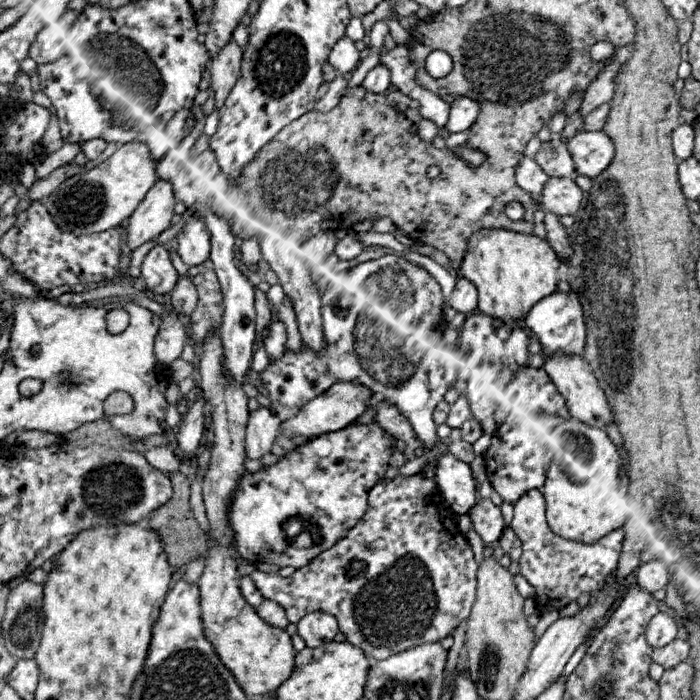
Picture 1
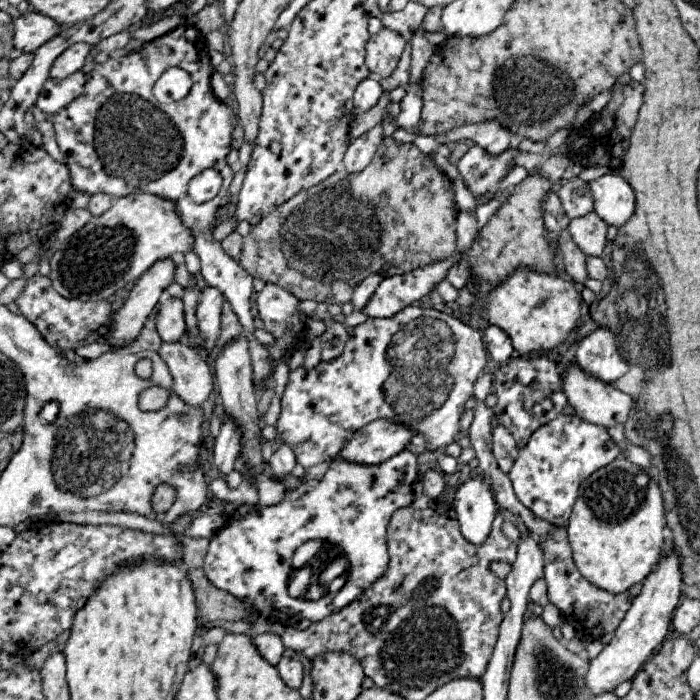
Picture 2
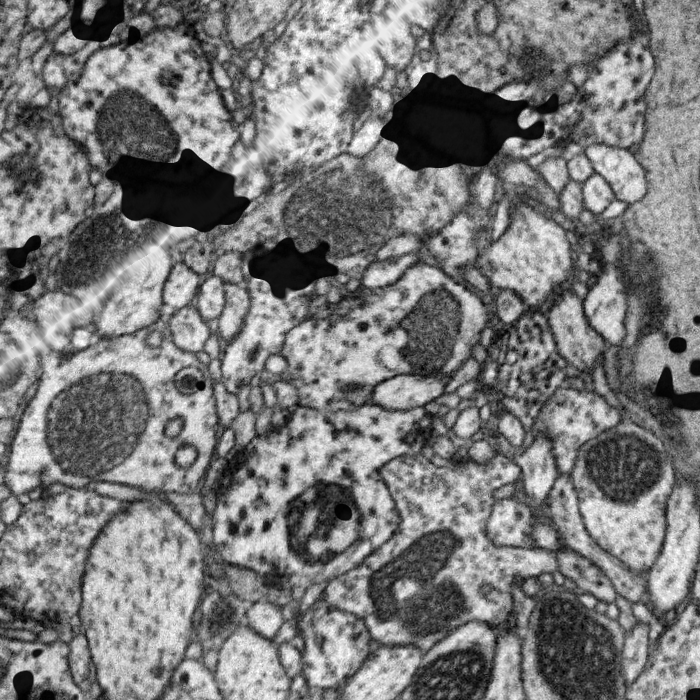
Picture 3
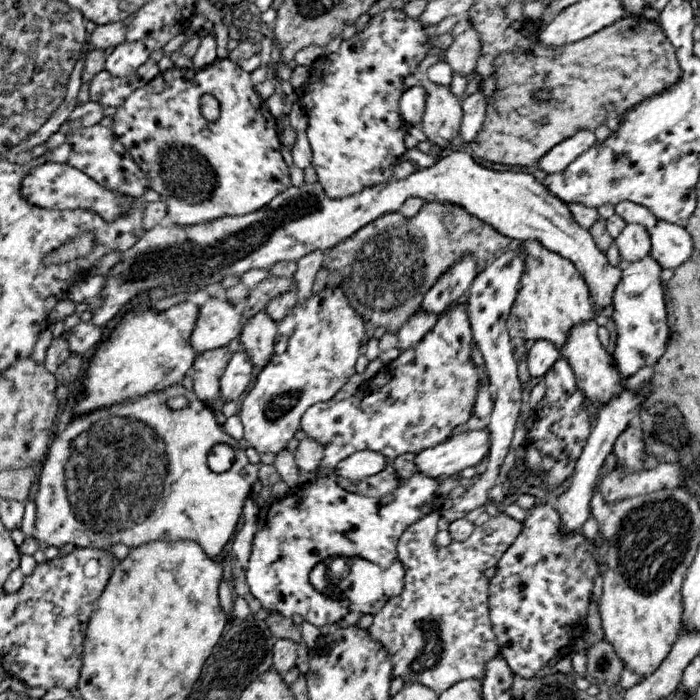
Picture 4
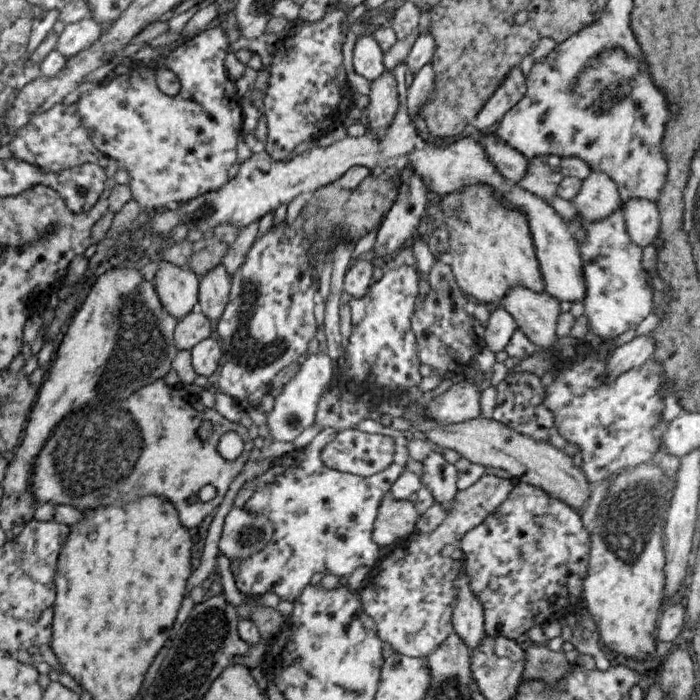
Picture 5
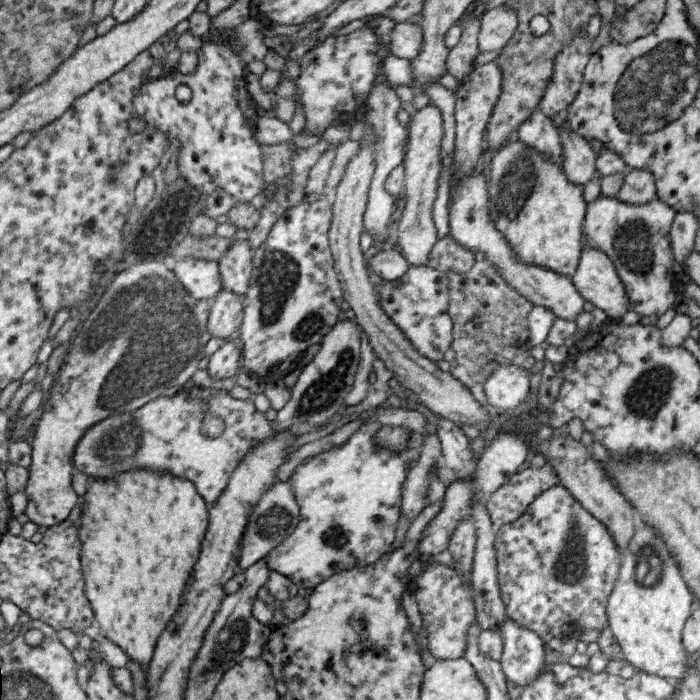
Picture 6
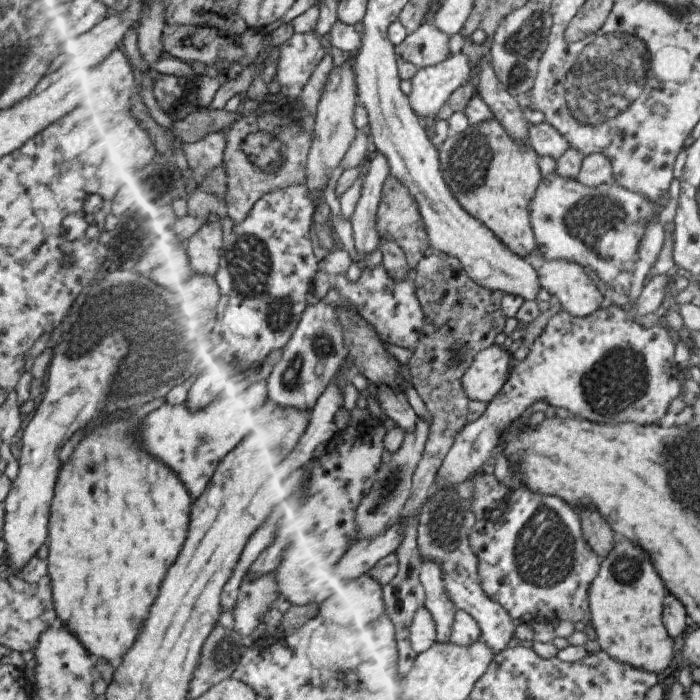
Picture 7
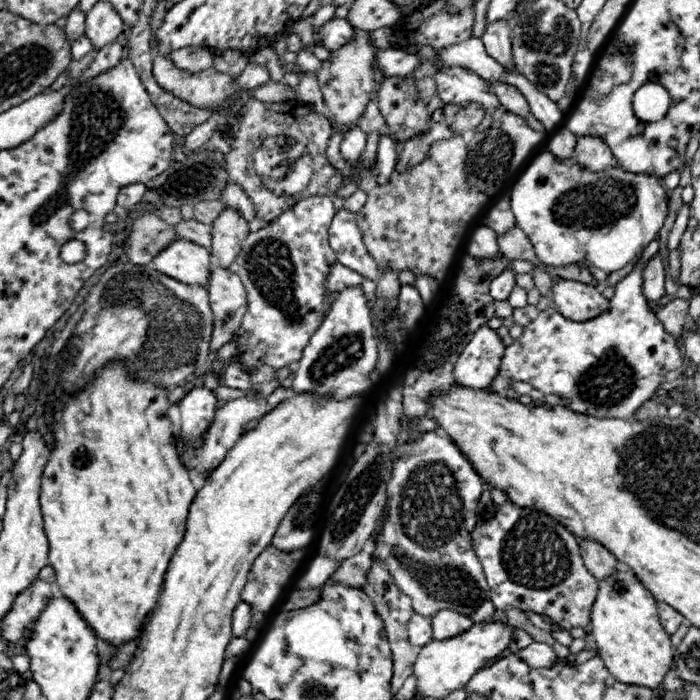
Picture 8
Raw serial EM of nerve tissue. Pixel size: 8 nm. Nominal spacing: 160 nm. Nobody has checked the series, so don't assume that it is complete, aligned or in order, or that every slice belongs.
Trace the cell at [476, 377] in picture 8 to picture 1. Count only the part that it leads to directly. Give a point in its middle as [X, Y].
[343, 403]

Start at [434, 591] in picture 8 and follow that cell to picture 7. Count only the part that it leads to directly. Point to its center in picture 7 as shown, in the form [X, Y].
[443, 525]

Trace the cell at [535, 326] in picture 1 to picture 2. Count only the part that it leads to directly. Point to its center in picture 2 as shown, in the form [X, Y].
[596, 353]

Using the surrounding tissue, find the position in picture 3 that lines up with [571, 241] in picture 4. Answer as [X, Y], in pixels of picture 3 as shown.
[534, 182]

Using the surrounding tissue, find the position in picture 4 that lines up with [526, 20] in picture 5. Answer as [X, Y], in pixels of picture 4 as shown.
[600, 72]

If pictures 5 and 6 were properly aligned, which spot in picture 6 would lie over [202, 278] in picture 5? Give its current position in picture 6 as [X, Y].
[222, 273]

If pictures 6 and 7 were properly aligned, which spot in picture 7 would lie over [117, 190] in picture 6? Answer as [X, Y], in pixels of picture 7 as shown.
[87, 209]

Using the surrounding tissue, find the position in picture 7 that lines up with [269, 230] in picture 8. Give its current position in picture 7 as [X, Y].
[250, 217]

